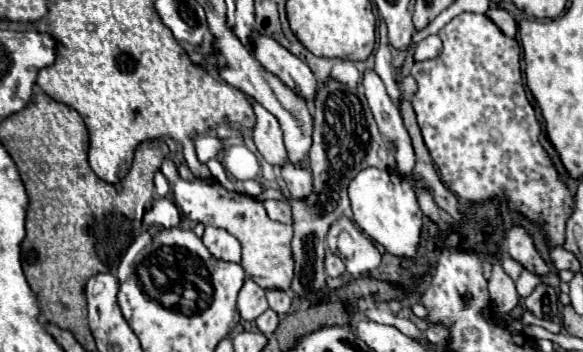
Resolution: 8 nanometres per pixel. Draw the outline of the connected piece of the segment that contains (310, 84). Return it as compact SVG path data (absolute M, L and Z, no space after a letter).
M258 33L252 35L254 57L260 65L274 73L284 85L288 85L296 95L300 95L308 105L314 103L316 97L316 79L306 63L294 57L288 49L284 49L278 41L270 37L262 37Z

